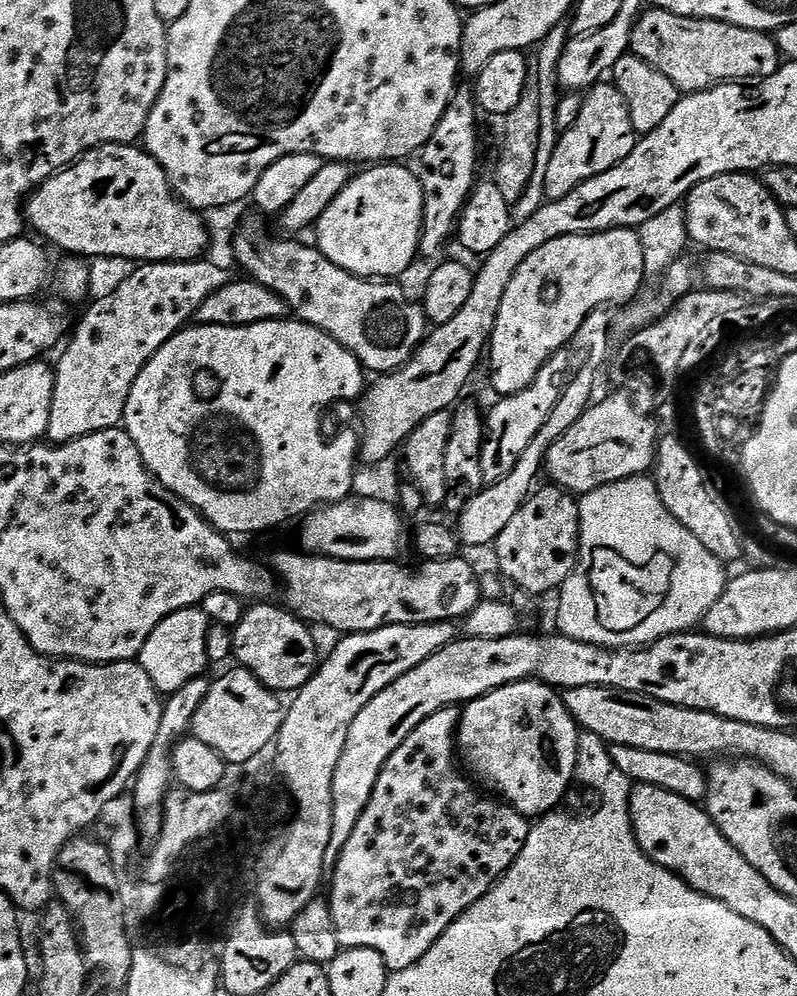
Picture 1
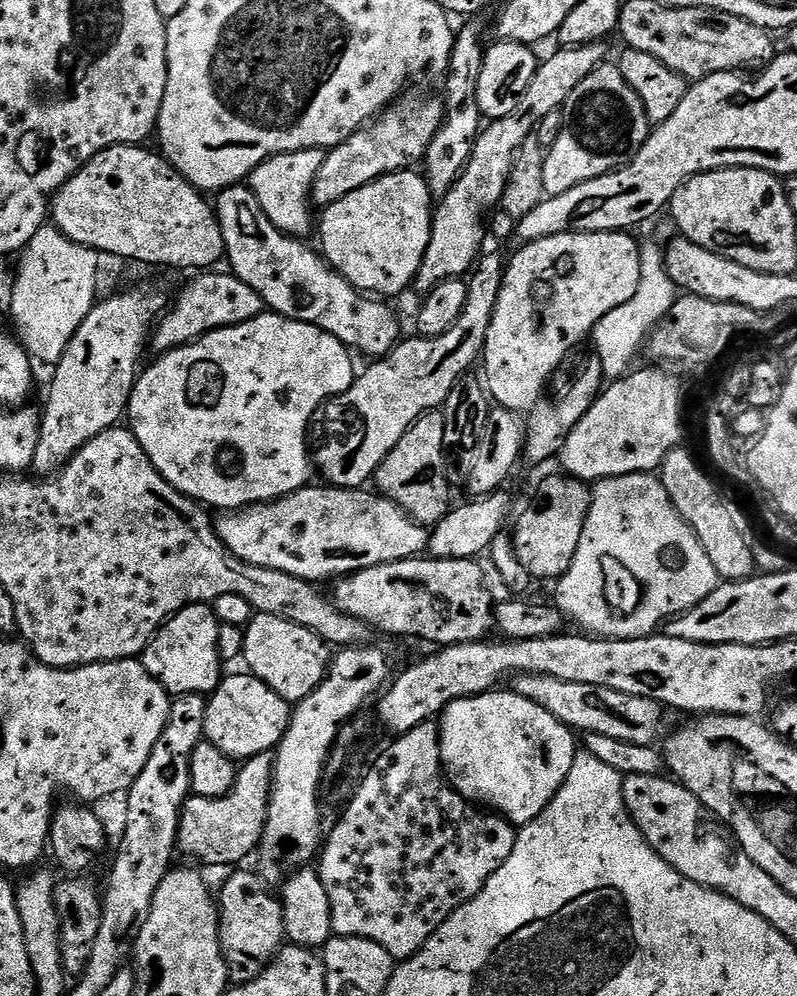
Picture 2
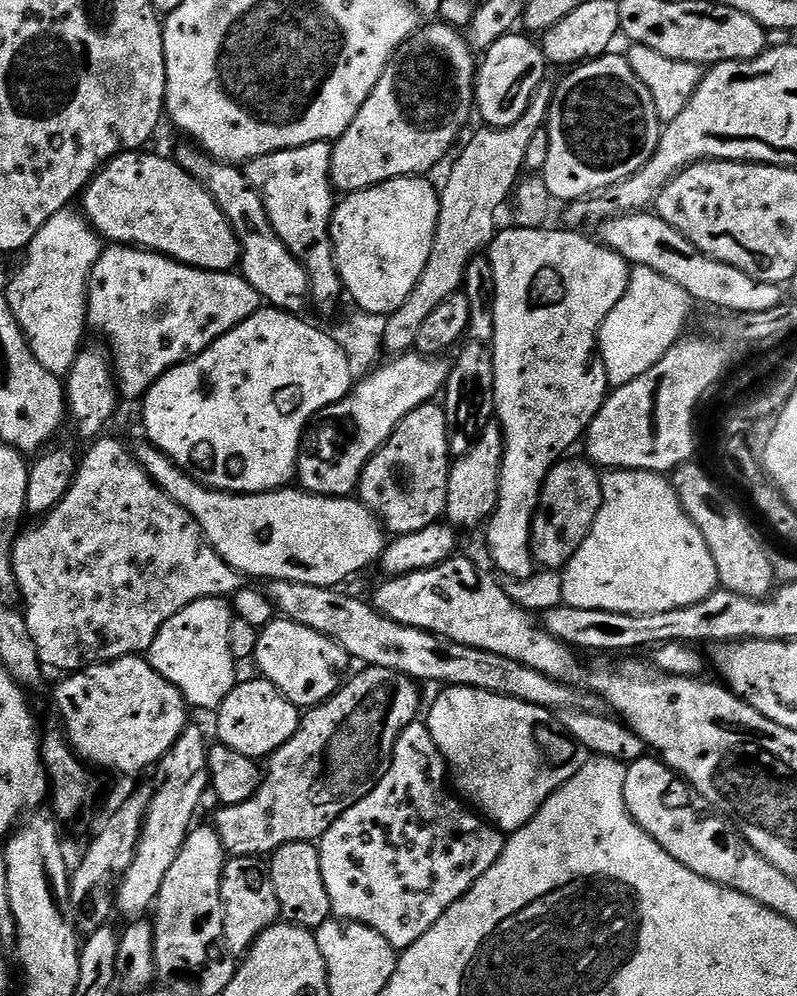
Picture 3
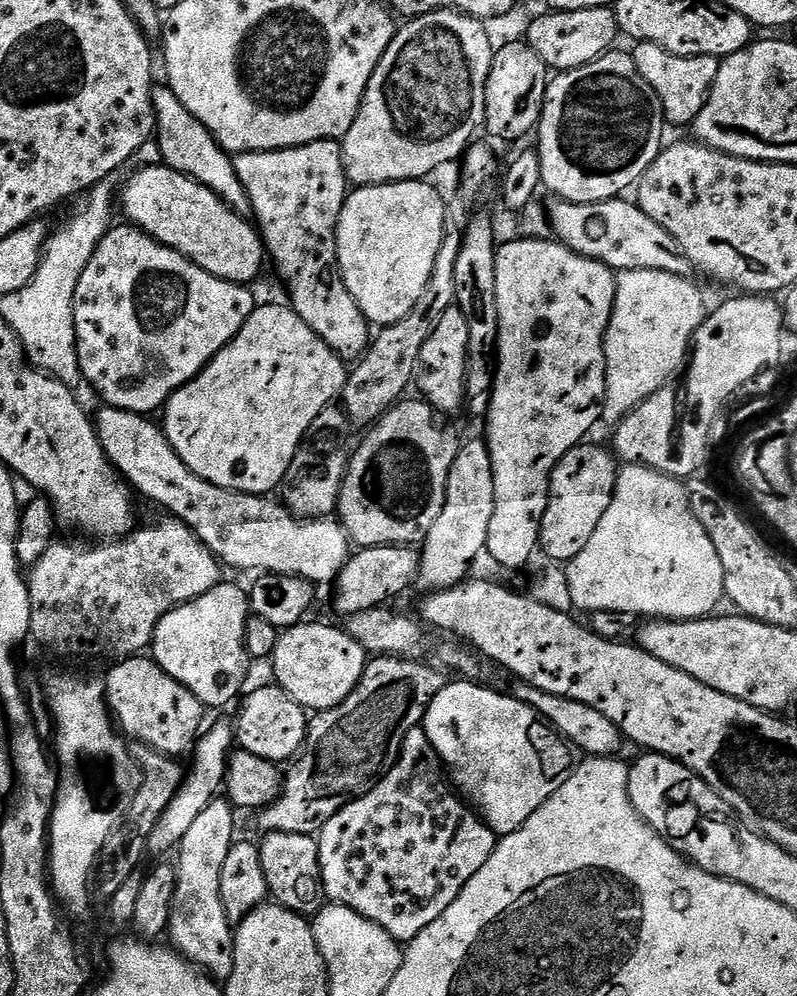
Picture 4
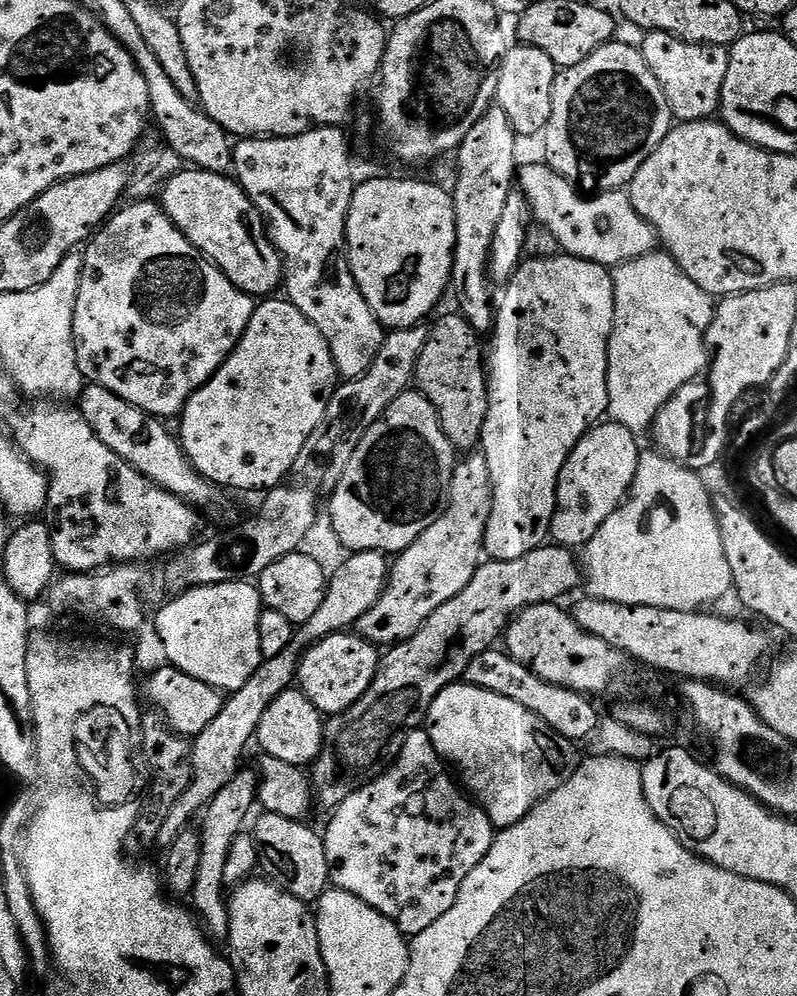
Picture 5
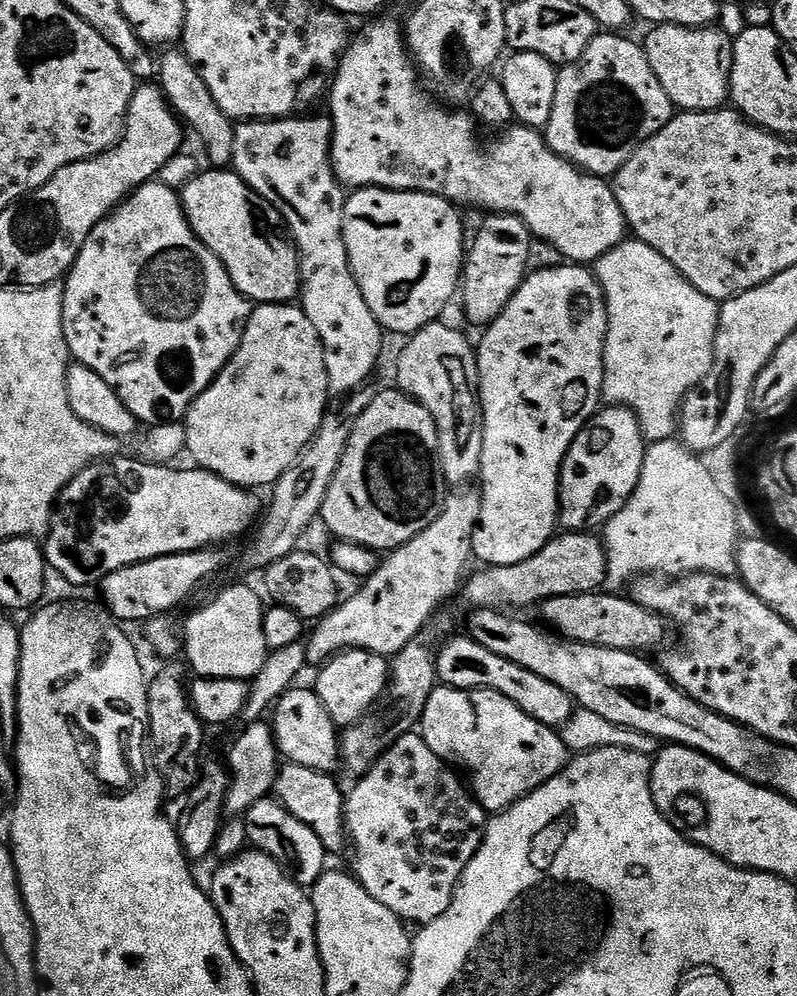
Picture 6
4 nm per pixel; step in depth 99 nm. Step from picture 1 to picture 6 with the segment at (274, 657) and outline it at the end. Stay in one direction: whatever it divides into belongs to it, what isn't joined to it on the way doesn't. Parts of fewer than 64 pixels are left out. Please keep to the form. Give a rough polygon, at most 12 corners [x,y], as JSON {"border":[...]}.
{"border":[[342,652],[314,691],[341,729],[359,724],[390,683],[389,661]]}

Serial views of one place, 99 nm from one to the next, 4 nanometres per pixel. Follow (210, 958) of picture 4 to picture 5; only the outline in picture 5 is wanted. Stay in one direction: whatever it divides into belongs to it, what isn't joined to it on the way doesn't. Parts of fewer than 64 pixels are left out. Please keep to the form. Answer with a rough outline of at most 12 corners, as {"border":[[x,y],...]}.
{"border":[[240,770],[204,809],[190,893],[195,915],[228,939],[226,854],[257,804]]}

